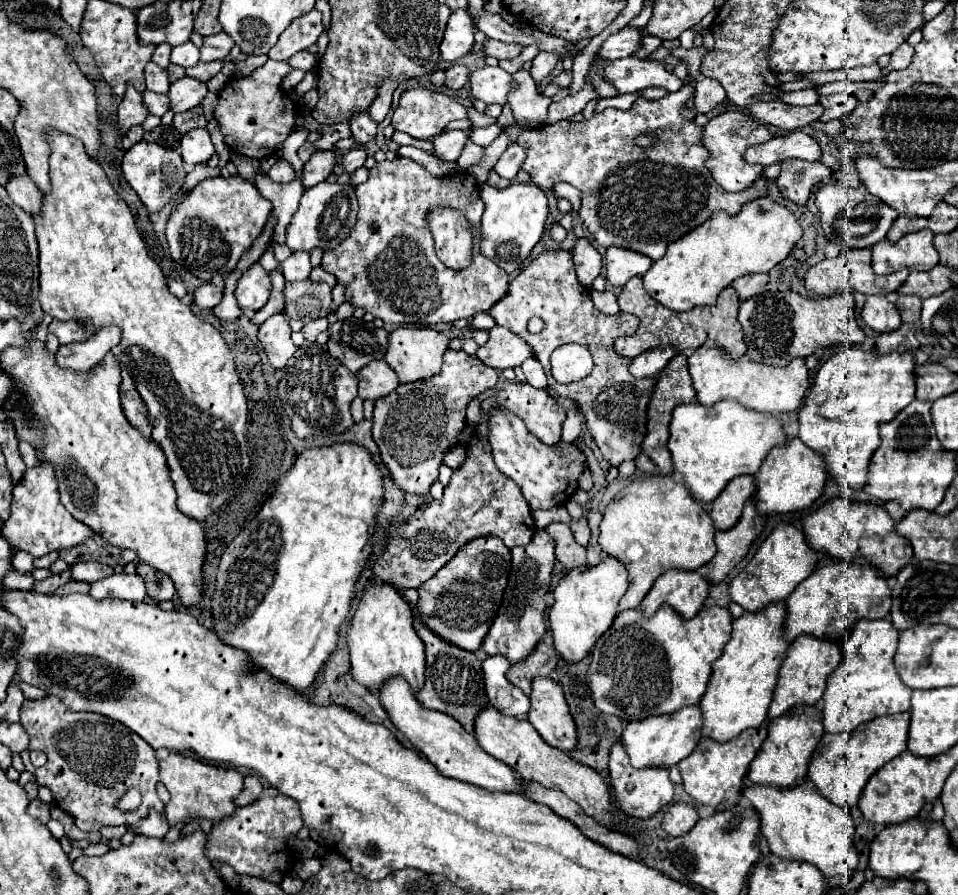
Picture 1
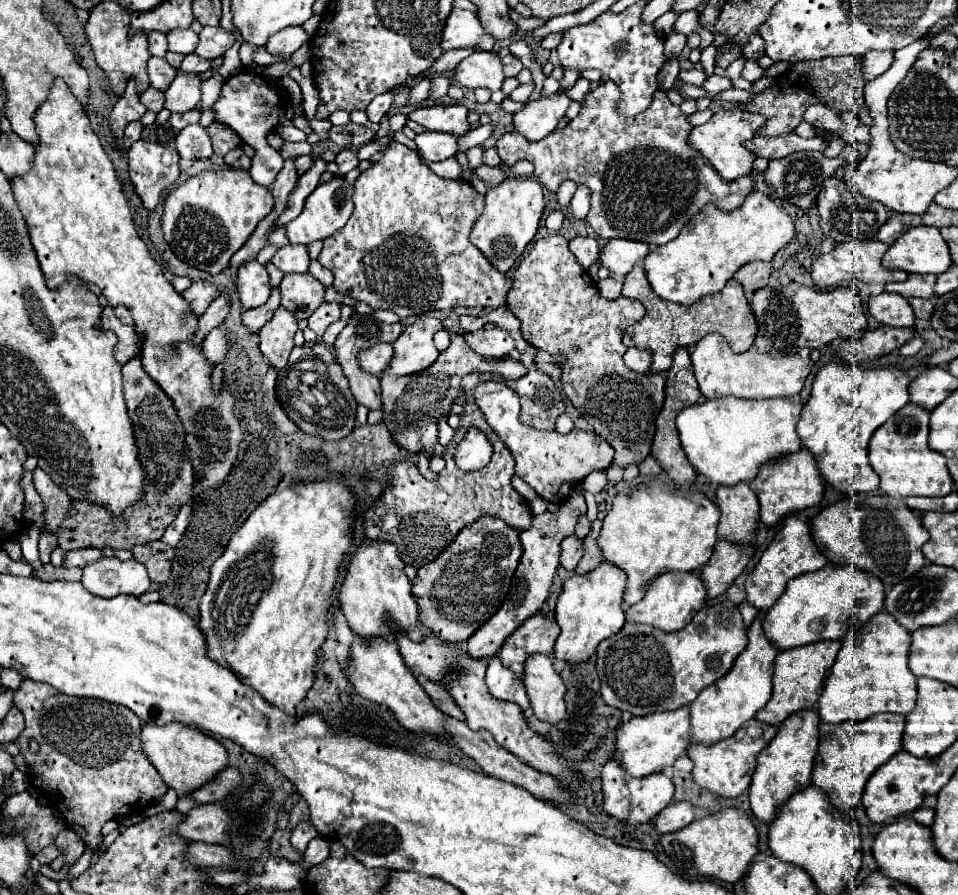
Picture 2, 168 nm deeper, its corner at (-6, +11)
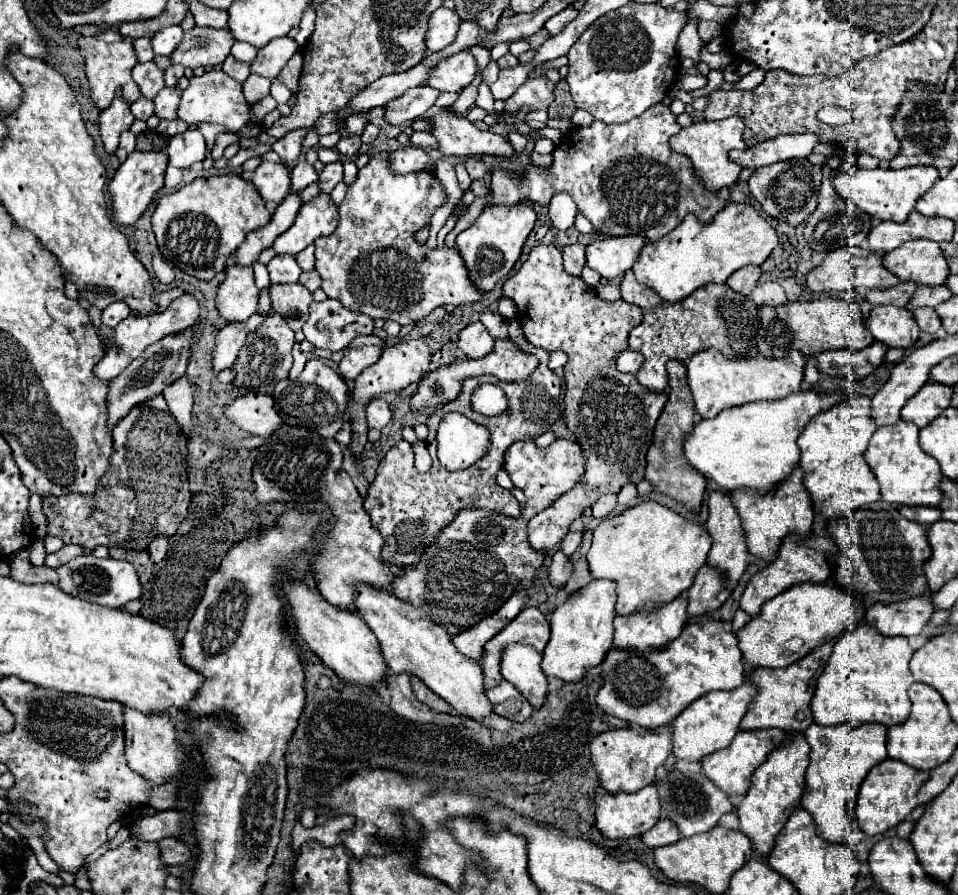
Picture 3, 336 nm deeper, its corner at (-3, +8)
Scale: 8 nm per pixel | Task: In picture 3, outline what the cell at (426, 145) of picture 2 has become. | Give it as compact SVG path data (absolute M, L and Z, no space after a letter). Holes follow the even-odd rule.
M401 146L395 152L391 152L391 170L395 174L407 174L407 172L419 172L425 170L425 166L431 162L431 156L425 148L417 146Z

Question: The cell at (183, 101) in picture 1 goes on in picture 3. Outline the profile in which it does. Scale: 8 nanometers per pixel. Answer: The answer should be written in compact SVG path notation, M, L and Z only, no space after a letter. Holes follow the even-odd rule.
M177 86L173 88L163 88L163 92L157 94L155 102L155 116L163 118L163 120L175 120L177 118L177 106L179 106L179 96L183 90L179 90Z

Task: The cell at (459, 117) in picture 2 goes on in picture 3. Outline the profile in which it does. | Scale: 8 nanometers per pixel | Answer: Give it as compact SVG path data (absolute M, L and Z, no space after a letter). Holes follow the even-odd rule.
M443 110L431 120L429 134L435 136L439 150L445 156L471 156L471 154L497 154L513 156L511 144L493 132L481 132L463 114Z

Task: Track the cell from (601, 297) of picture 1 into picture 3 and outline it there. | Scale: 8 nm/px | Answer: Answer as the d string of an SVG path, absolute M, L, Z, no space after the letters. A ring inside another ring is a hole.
M599 284L595 290L597 290L597 294L599 294L601 300L619 300L621 298L617 284L605 284L605 286Z

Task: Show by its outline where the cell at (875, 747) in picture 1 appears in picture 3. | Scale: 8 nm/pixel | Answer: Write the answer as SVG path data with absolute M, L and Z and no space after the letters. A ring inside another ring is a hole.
M811 724L805 730L805 738L811 746L811 764L805 772L805 792L801 806L811 812L819 836L827 842L843 842L844 830L850 821L849 810L854 810L859 786L867 772L887 760L887 726L883 724L863 724L859 728L839 726L819 726Z

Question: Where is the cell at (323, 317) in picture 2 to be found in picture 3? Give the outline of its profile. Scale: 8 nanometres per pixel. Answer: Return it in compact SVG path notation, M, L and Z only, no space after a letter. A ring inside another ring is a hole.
M327 298L325 302L313 302L309 312L303 334L317 348L337 352L343 350L357 334L373 332L373 320L369 316L343 308L339 300Z

